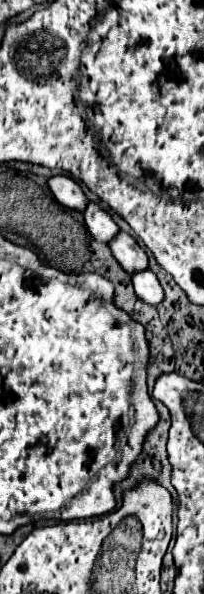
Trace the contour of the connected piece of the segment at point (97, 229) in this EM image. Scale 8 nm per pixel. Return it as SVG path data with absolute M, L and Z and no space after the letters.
M87 203L87 209L85 209L83 217L85 217L85 225L87 225L91 237L97 239L99 243L109 245L115 239L115 235L119 233L117 223L97 203Z

